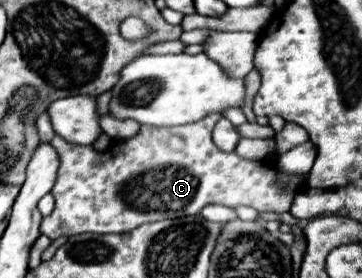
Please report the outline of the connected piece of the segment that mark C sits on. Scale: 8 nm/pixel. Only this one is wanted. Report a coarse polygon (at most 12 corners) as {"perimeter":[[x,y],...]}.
{"perimeter":[[219,113],[105,151],[55,135],[51,241],[211,203],[289,211],[267,161],[217,149]]}

